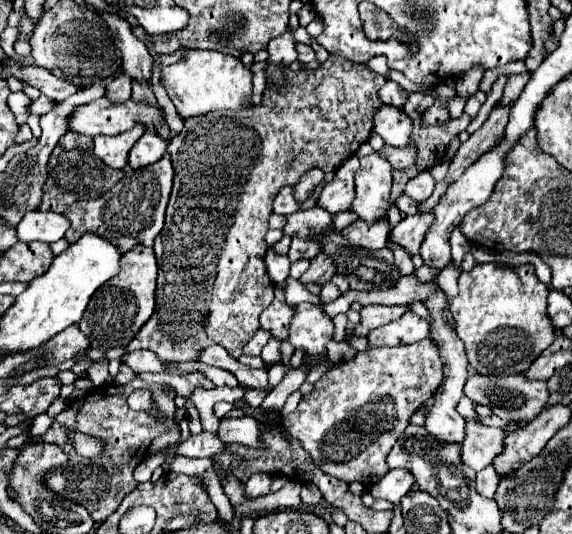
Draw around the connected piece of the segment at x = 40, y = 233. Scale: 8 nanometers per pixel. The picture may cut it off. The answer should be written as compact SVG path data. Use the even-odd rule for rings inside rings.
M30 211L22 217L16 231L18 231L18 239L26 241L26 243L30 243L30 241L54 243L60 237L64 237L68 227L70 227L70 221L62 213Z

